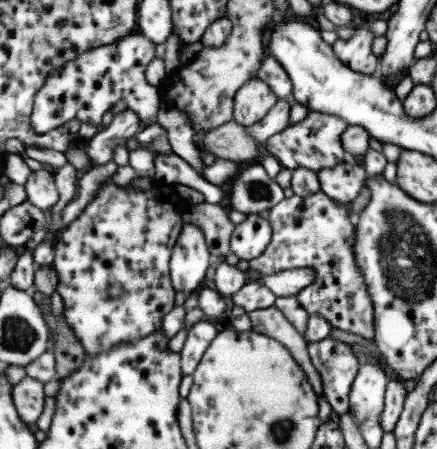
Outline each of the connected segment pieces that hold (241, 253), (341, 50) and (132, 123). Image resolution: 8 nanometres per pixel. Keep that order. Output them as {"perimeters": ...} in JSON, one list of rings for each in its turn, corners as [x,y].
{"perimeters":[[[[252,213],[241,222],[232,238],[232,251],[240,259],[251,261],[262,257],[273,242],[271,221]]],[[[369,21],[355,26],[354,35],[347,40],[337,39],[331,45],[336,56],[354,72],[375,75],[380,70],[379,57],[372,53],[372,40],[375,35],[370,31]]],[[[127,109],[116,115],[108,128],[98,132],[88,143],[92,165],[104,166],[114,160],[116,148],[126,146],[147,129],[143,118],[135,110]]]]}

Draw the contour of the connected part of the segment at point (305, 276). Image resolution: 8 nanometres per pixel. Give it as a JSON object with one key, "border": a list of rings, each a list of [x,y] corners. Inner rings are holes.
{"border":[[[309,266],[287,270],[284,273],[264,276],[264,284],[268,285],[279,297],[288,298],[300,294],[306,286],[312,285],[316,271]]]}

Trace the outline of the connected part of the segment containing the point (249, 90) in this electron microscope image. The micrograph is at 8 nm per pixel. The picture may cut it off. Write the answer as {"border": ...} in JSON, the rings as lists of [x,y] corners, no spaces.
{"border":[[[259,76],[248,81],[235,98],[235,120],[251,127],[264,120],[281,98]]]}

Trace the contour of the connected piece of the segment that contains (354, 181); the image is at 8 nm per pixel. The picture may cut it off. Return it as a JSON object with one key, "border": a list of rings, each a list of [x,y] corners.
{"border":[[[344,160],[342,163],[317,171],[320,191],[331,196],[340,205],[348,205],[360,194],[367,180],[367,171],[355,162]]]}

